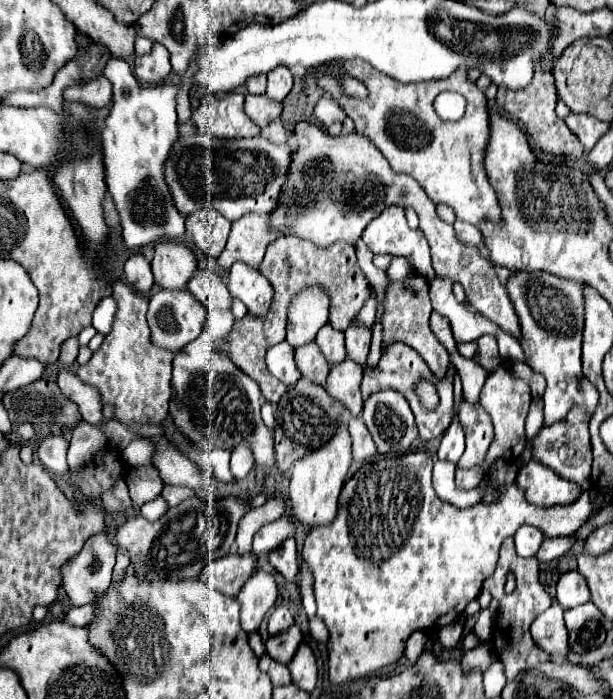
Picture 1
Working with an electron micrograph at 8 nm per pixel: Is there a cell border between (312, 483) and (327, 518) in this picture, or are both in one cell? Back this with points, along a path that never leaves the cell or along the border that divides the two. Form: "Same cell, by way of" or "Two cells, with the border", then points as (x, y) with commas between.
Same cell, by way of (312, 500)

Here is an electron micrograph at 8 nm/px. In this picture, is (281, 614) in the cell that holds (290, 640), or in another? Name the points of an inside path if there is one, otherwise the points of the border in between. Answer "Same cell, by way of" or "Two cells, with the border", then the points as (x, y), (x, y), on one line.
Two cells, with the border (270, 636), (283, 634), (285, 631), (289, 630), (289, 627), (292, 627), (295, 624)

